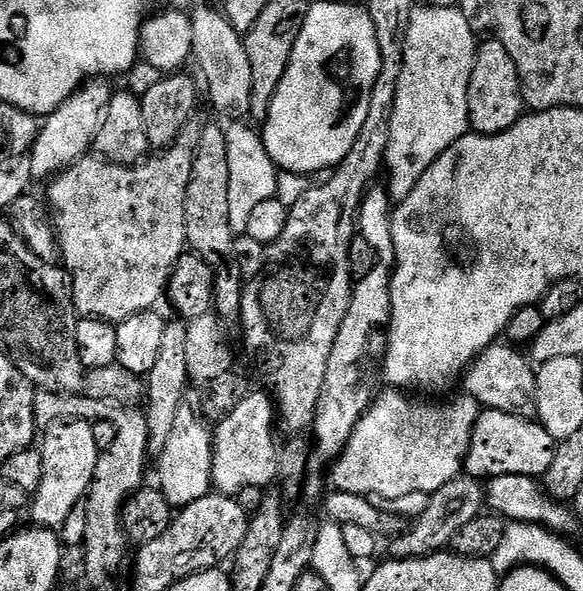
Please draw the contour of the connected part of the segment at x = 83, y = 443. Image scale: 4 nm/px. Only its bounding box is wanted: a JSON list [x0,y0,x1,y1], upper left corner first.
[28,422,100,530]

